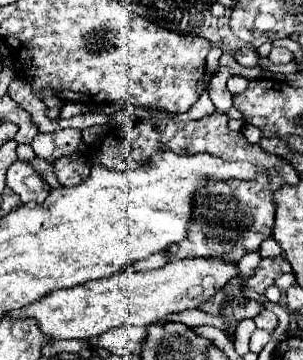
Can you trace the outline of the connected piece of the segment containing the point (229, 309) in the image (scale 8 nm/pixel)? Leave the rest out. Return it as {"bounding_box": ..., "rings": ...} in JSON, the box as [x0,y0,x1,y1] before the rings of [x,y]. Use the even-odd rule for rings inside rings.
{"bounding_box":[221,297,263,341],"rings":[[[231,297],[223,303],[221,307],[221,317],[225,319],[225,335],[235,341],[235,325],[245,319],[245,317],[255,317],[263,307],[255,299],[245,299],[245,297]]]}

